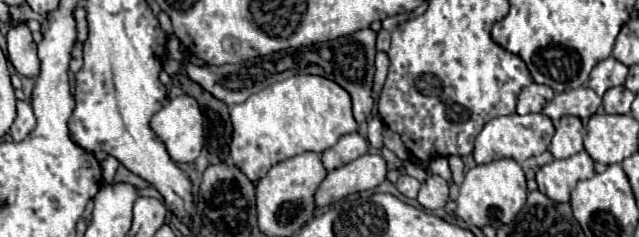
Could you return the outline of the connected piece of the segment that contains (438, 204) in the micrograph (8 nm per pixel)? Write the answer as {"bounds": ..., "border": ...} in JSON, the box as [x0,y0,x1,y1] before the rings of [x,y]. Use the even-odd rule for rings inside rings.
{"bounds":[417,175,449,209],"border":[[[429,175],[419,189],[417,201],[425,209],[443,209],[449,201],[449,183],[439,175]]]}

